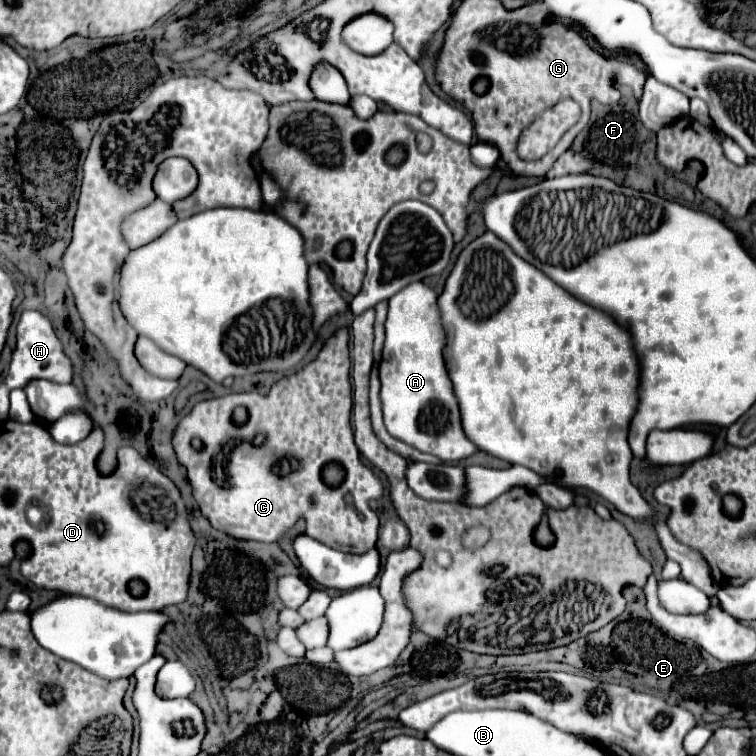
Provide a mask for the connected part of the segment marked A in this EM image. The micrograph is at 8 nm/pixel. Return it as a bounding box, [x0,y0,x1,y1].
[380,282,476,462]

